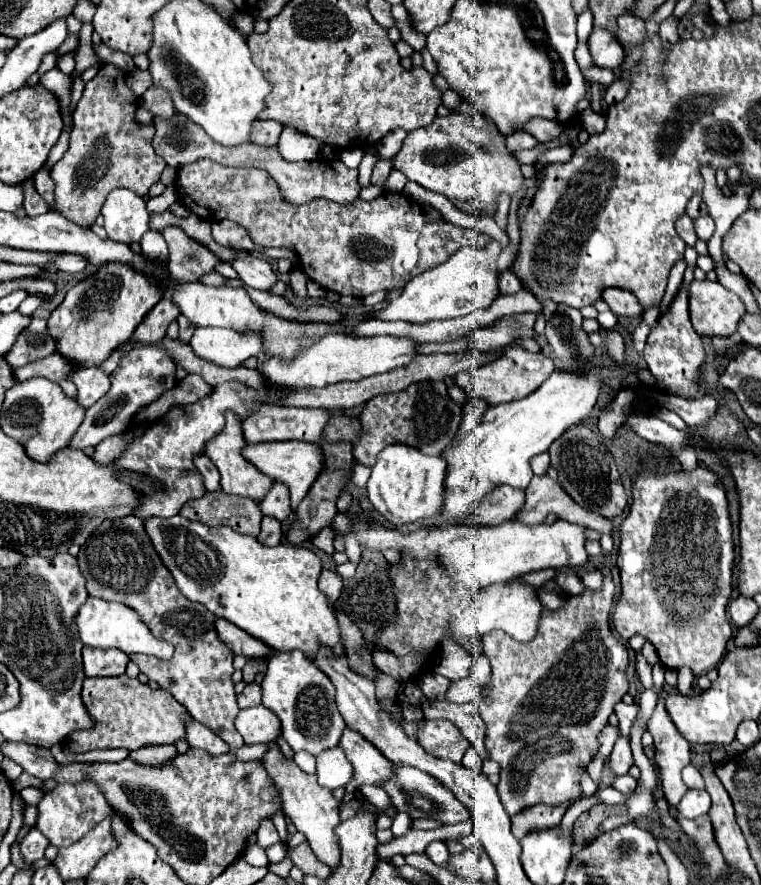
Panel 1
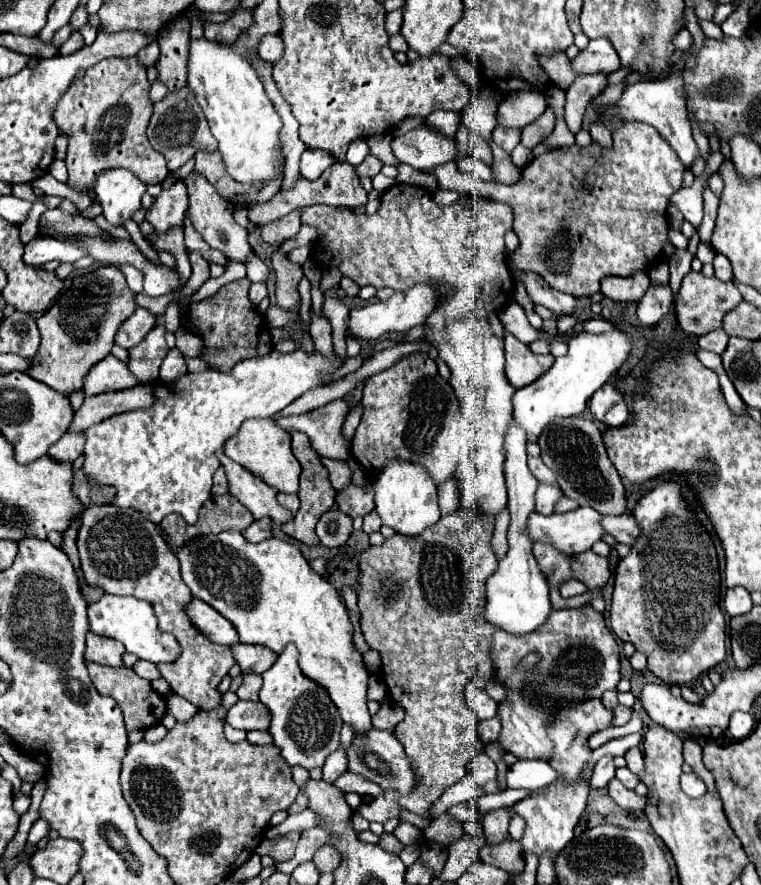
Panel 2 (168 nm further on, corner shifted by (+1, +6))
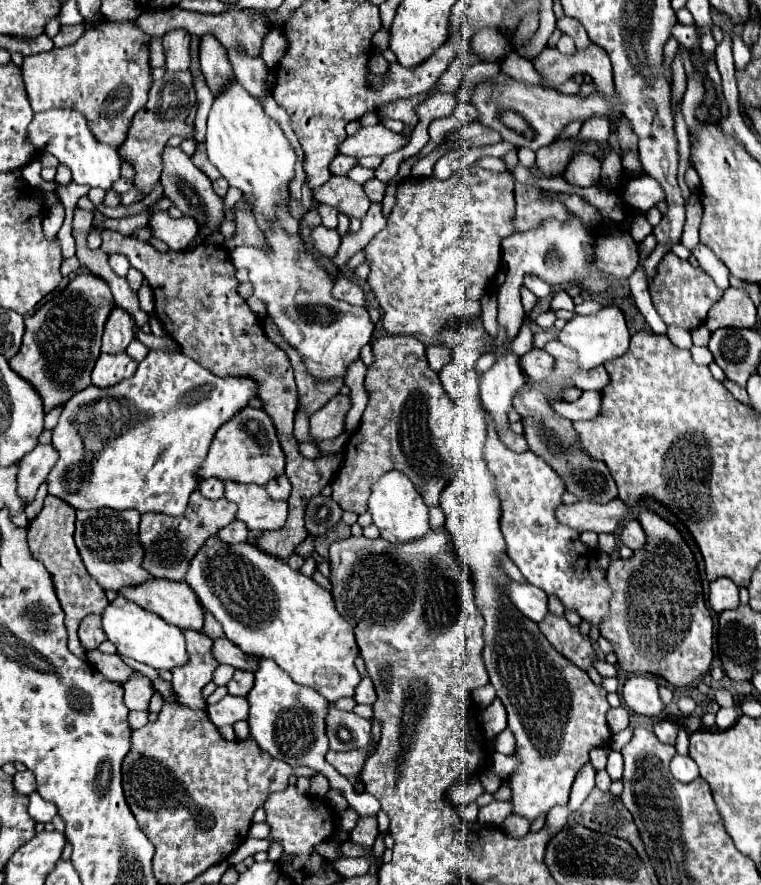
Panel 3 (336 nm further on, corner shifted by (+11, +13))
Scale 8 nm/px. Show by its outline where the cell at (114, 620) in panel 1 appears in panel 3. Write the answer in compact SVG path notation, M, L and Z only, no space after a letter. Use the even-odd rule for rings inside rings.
M118 594L104 608L100 618L102 618L102 628L108 636L108 640L112 644L116 644L118 654L122 654L122 656L144 662L156 670L172 670L174 666L182 666L188 660L182 630L178 626L166 624L160 616L140 608L132 600L126 600L122 594Z

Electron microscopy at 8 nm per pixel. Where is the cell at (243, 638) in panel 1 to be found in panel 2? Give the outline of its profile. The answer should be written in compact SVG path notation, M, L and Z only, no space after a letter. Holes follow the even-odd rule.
M192 599L186 605L186 615L188 615L190 623L198 631L202 631L202 635L208 635L208 639L212 643L218 643L218 645L238 643L236 629L222 615L216 615L216 611L212 611L212 607L208 607L204 601Z

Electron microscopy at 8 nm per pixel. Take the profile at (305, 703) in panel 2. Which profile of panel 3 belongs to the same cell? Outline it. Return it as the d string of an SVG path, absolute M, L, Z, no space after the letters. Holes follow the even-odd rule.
M262 658L256 670L256 684L246 696L250 704L250 734L258 742L262 750L270 756L290 764L290 766L306 766L314 772L324 774L330 780L330 786L340 788L352 808L358 810L360 816L376 816L380 810L380 802L370 794L356 794L352 782L338 776L338 772L326 762L328 752L328 736L326 736L326 710L328 702L318 692L298 686L274 660Z

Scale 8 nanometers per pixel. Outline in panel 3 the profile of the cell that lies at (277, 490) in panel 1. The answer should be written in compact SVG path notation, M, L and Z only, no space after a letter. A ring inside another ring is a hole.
M286 476L270 480L270 484L266 484L266 490L274 500L284 500L286 502L290 498L290 482L288 482Z

